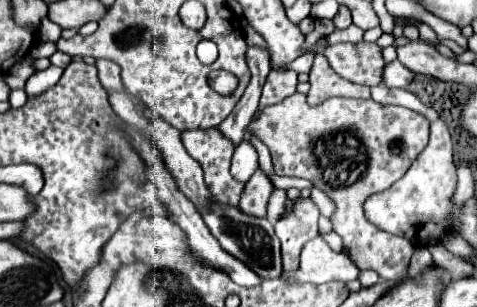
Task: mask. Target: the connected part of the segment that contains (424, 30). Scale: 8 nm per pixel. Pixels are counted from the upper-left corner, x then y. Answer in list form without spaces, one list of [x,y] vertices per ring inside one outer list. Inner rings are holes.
[[[423,22],[417,23],[415,26],[419,30],[420,39],[424,41],[429,41],[433,45],[440,44],[439,39],[437,38],[435,32],[432,30],[430,26],[428,26],[427,24]]]

